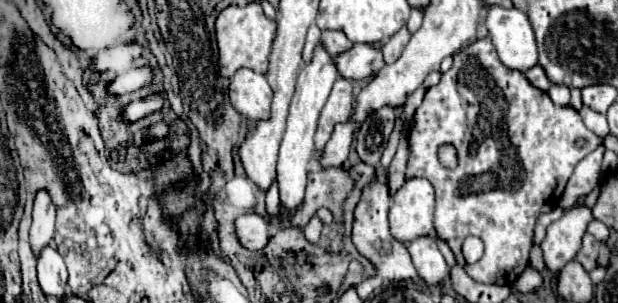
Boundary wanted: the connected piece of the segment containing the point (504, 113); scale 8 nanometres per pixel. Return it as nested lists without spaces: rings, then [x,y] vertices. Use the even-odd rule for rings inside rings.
[[[490,37],[478,39],[466,49],[462,49],[464,63],[458,67],[458,71],[450,69],[442,73],[442,79],[436,87],[430,87],[424,95],[422,105],[414,113],[414,127],[410,131],[410,157],[406,165],[406,177],[424,177],[432,183],[436,189],[436,233],[440,239],[450,241],[450,249],[456,255],[456,261],[466,267],[468,275],[478,283],[494,283],[494,285],[512,285],[520,273],[528,267],[528,253],[532,249],[532,237],[534,237],[534,223],[540,213],[550,211],[558,205],[560,195],[578,165],[580,159],[584,159],[590,151],[594,151],[602,139],[594,135],[586,125],[582,123],[580,115],[572,107],[556,107],[552,105],[550,97],[546,93],[540,93],[540,89],[532,89],[528,85],[528,79],[520,71],[510,71],[504,67],[496,55],[496,49],[490,41]],[[584,139],[586,145],[578,147],[576,141]],[[450,143],[458,149],[458,167],[446,169],[440,165],[436,151],[440,145]],[[468,235],[476,235],[484,241],[484,255],[478,263],[466,265],[462,257],[462,243]]]

